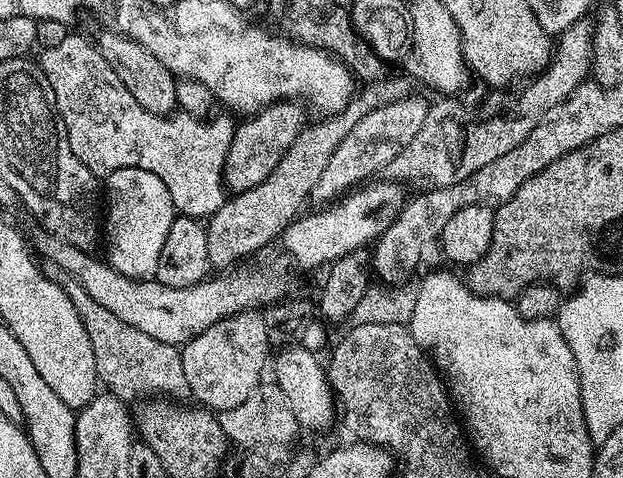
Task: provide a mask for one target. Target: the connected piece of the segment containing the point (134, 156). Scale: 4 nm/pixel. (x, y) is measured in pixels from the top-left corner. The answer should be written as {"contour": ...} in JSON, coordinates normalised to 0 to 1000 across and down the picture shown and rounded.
{"contour":[[[111,73],[93,98],[79,98],[61,115],[61,151],[87,201],[88,226],[111,282],[111,308],[117,308],[117,324],[124,324],[124,333],[130,333],[130,341],[136,341],[146,362],[170,366],[201,349],[226,349],[226,358],[246,358],[246,366],[252,366],[252,374],[258,374],[258,383],[271,391],[271,408],[289,448],[331,458],[355,435],[361,418],[358,343],[368,299],[377,280],[376,251],[369,253],[364,245],[353,253],[315,251],[299,241],[270,249],[233,232],[233,224],[226,224],[226,215],[213,207],[213,199],[191,163],[186,138],[173,132],[157,100],[148,88],[144,94],[133,77]]]}

